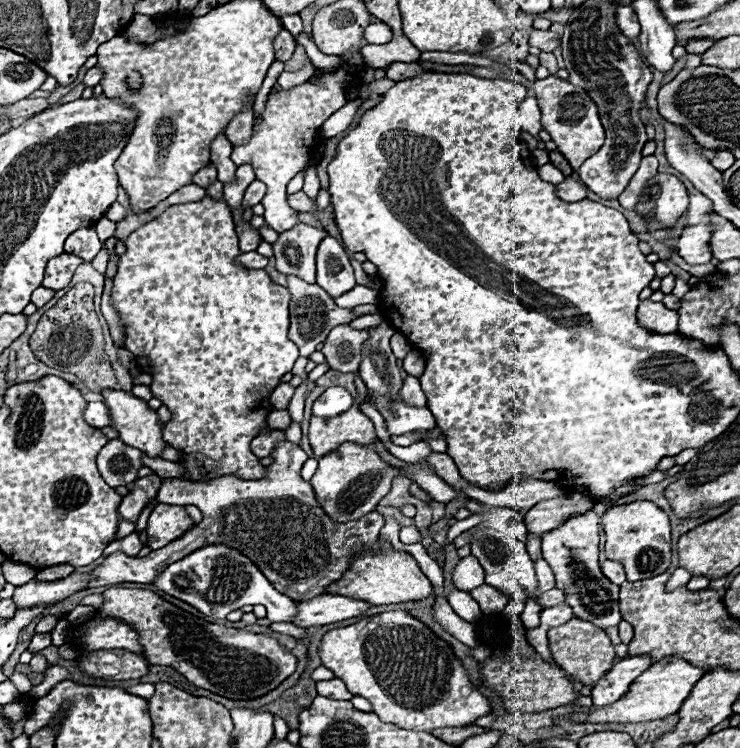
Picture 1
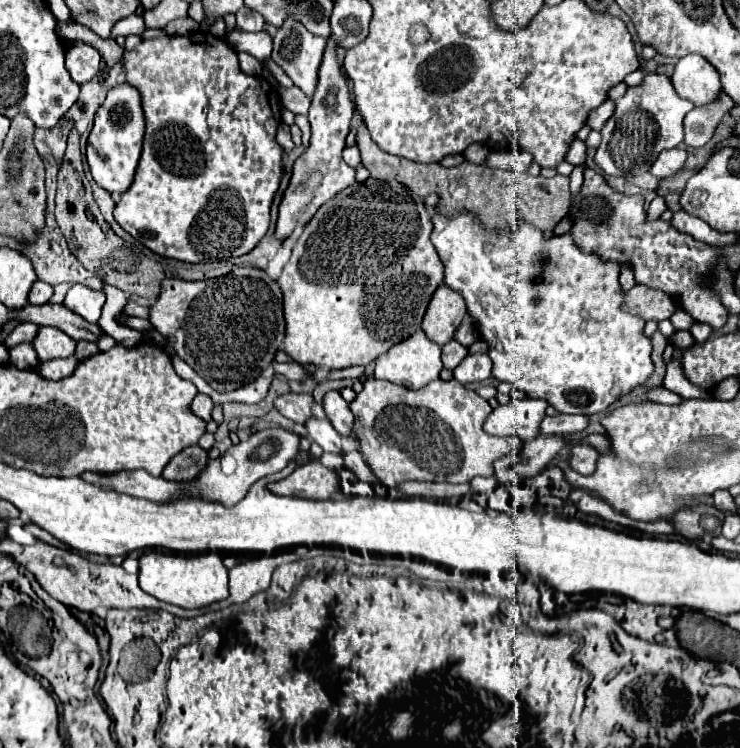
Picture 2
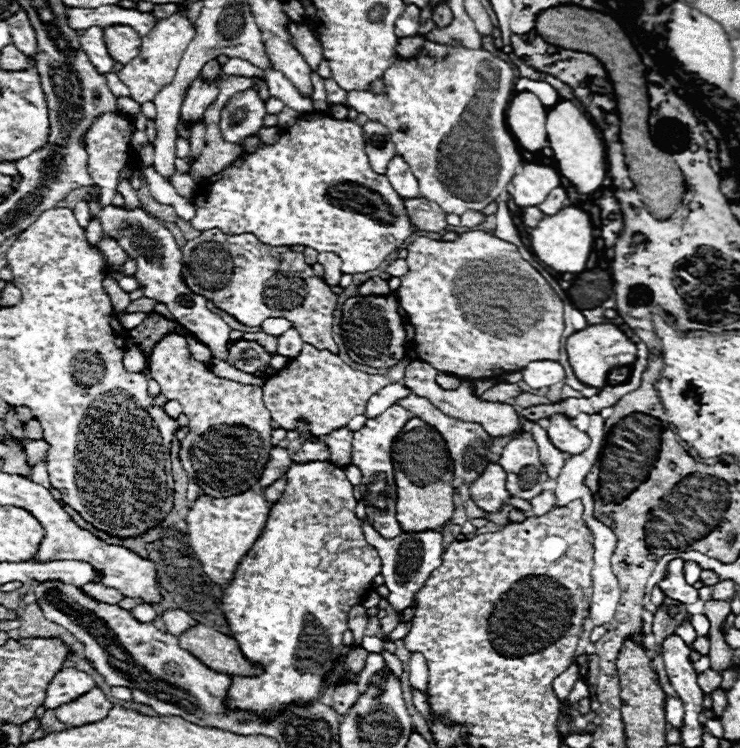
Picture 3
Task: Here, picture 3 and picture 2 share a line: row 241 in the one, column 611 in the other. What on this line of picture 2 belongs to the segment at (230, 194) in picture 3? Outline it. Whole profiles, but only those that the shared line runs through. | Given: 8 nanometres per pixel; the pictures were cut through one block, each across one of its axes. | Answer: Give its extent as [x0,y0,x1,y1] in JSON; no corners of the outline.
[428,206,654,414]

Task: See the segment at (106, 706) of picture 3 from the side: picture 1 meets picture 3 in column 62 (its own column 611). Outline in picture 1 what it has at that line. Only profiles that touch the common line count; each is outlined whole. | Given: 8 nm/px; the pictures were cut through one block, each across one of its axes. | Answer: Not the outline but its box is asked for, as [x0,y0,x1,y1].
[570,658,702,724]

